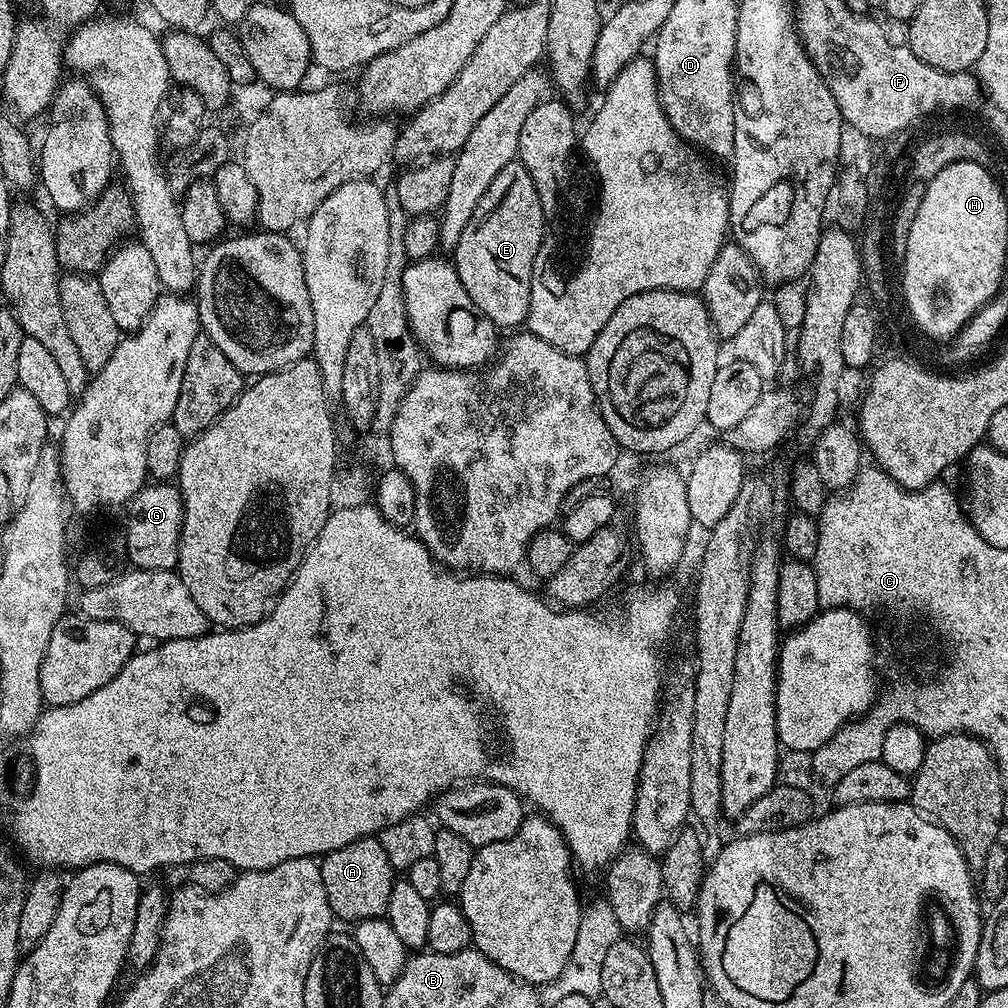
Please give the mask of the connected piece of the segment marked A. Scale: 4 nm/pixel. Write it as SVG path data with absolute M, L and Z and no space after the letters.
M365 838L342 846L328 853L319 861L322 882L326 886L326 898L337 921L374 920L388 911L388 903L394 883L394 869L386 850L382 850L379 839Z

